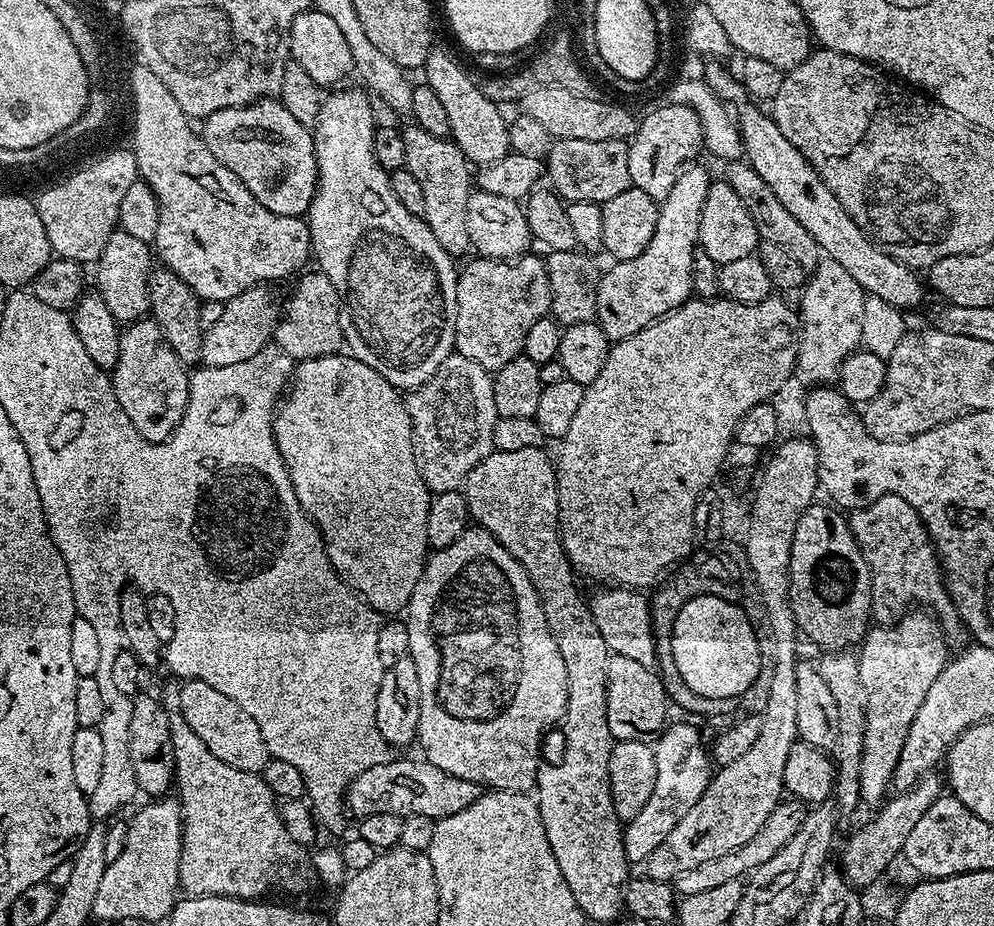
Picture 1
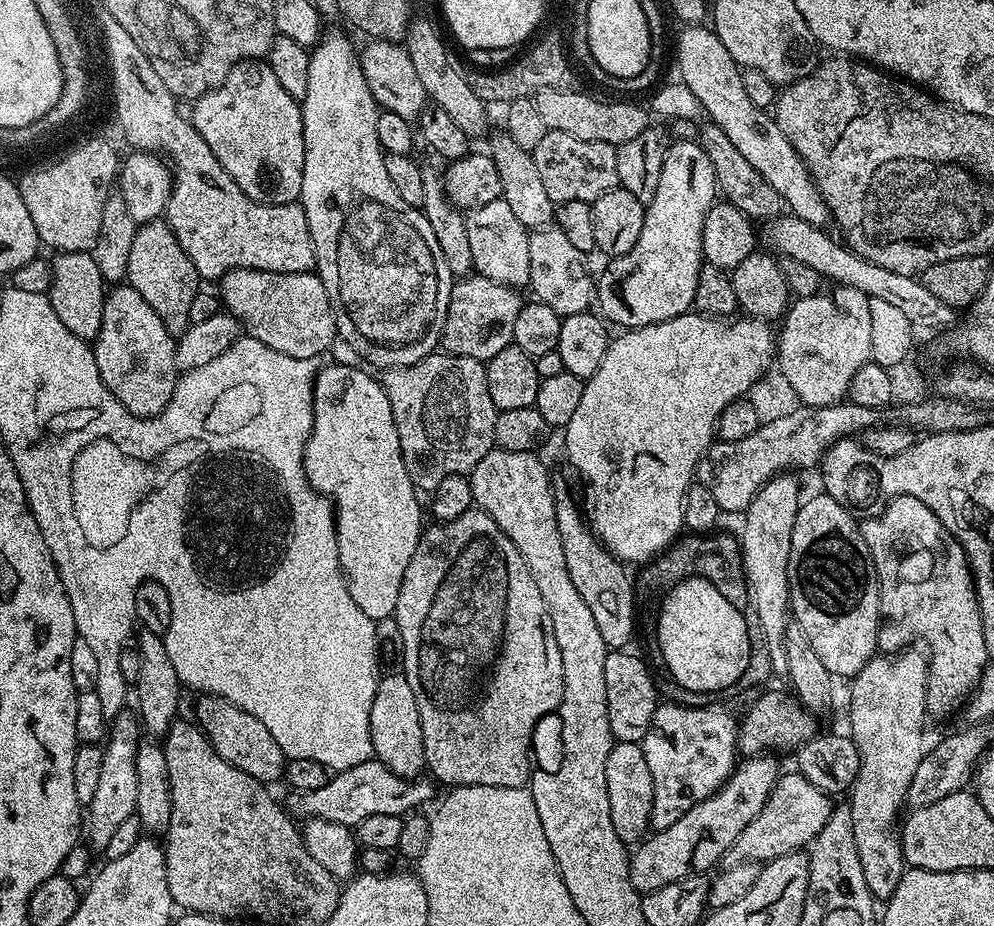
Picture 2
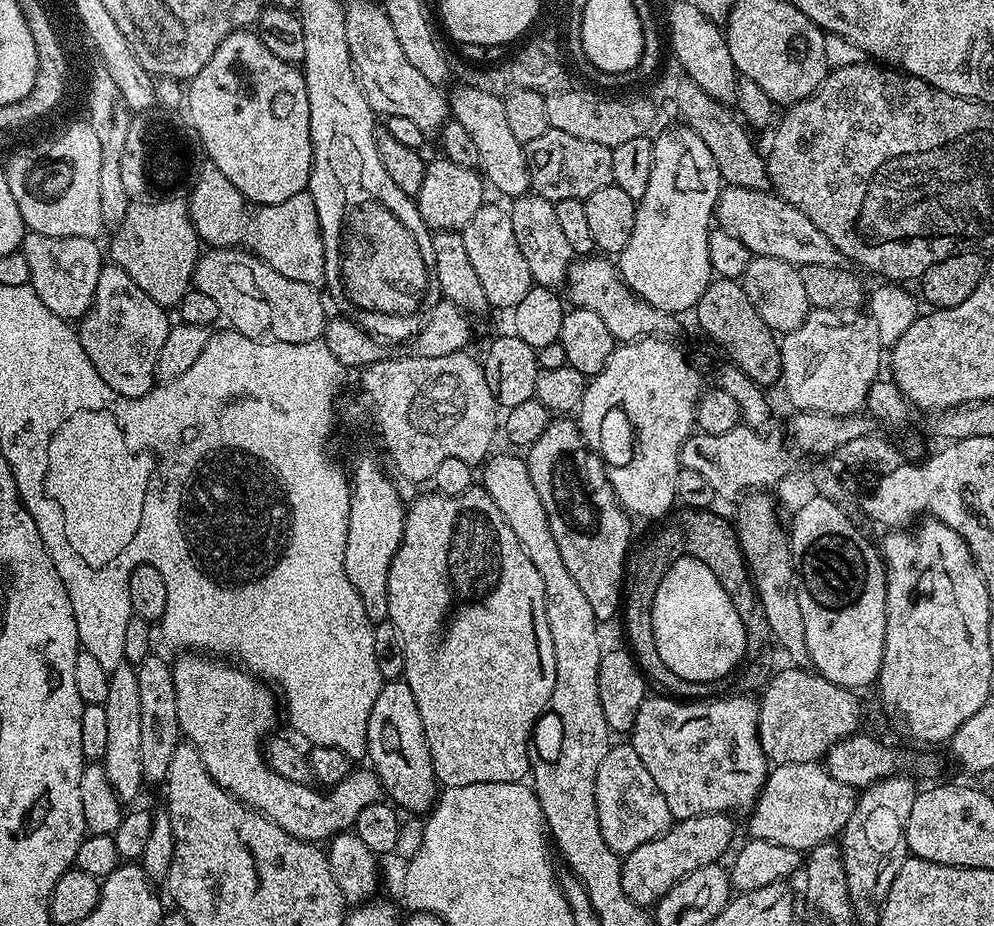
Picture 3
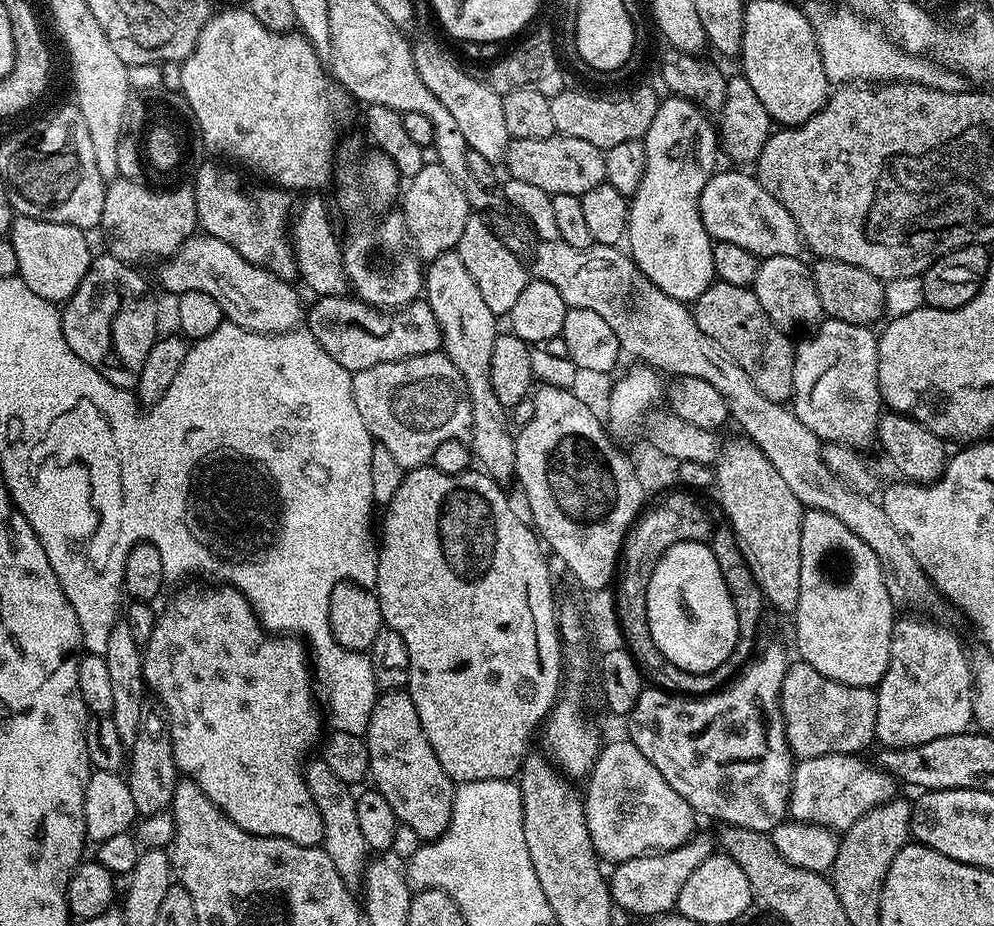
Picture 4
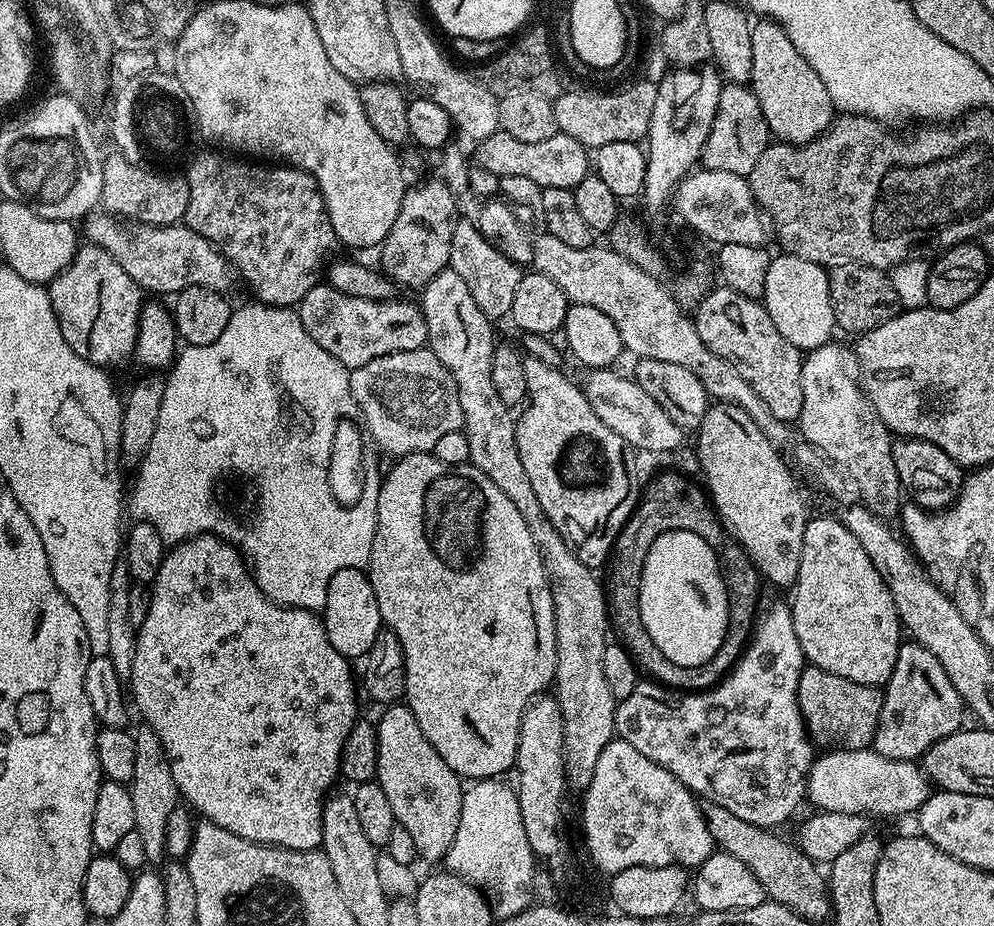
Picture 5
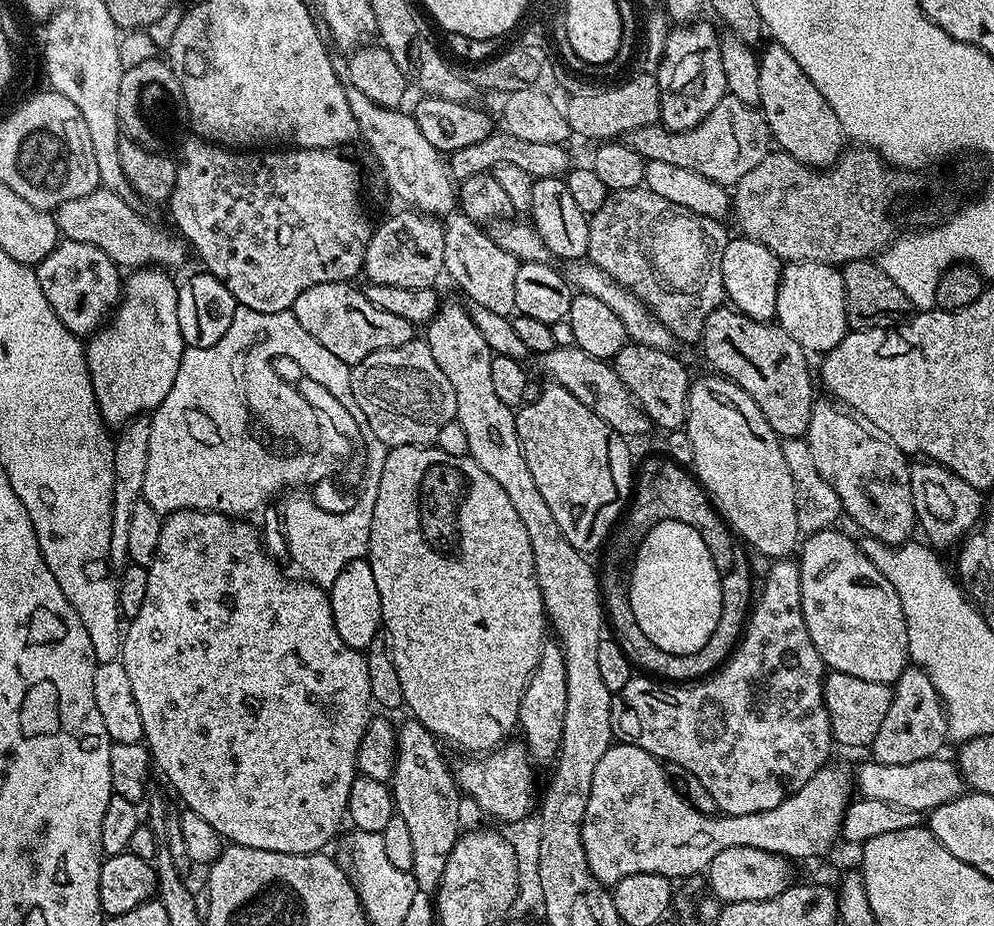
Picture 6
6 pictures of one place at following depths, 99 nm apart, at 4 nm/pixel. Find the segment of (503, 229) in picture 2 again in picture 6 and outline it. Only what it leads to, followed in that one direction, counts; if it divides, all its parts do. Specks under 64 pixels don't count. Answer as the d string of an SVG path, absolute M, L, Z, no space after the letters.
M459 210L448 213L444 226L444 272L462 291L468 300L494 310L494 314L511 317L516 312L514 302L514 277L521 262L498 244L497 239L487 236L485 229Z

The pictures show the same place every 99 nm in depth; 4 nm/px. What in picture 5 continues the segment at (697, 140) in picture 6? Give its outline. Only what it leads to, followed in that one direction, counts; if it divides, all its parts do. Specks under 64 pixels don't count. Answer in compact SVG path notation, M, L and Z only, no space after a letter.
M725 83L720 89L714 126L710 126L706 146L700 155L700 164L710 170L726 170L726 174L738 174L747 178L750 170L754 170L754 162L762 158L762 150L766 150L769 143L768 123L751 87L748 84Z

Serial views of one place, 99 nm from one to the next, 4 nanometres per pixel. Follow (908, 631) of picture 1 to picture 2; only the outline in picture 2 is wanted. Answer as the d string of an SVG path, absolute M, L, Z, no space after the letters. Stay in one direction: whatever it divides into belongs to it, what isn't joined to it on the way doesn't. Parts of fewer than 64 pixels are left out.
M916 650L877 654L850 680L852 693L848 696L848 724L852 727L852 740L860 751L860 769L850 789L854 842L858 842L858 858L862 858L862 874L866 874L866 886L870 886L873 897L880 902L890 899L906 870L896 818L900 814L900 807L905 807L910 782L914 782L914 770L918 770L918 762L922 762L926 751L924 716L929 715L928 658L923 651L912 651Z

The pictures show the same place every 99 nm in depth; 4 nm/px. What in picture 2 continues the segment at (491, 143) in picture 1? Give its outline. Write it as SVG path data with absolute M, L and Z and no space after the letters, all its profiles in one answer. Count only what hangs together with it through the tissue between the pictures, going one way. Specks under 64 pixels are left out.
M413 19L408 26L406 47L410 62L414 62L414 70L426 90L429 101L442 106L442 110L446 110L446 114L454 118L454 123L461 128L462 134L470 138L482 135L488 128L488 116L484 113L486 105L478 98L478 94L474 94L474 90L470 90L468 72L460 69L458 61L452 60L439 30L428 20Z

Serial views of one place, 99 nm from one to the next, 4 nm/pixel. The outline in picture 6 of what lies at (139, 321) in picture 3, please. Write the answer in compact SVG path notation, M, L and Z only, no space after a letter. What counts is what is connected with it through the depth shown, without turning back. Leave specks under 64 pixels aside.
M61 239L42 262L35 265L38 286L42 286L42 294L46 294L46 302L54 306L54 314L58 314L60 321L72 331L75 336L87 338L101 327L113 315L114 309L119 305L122 295L122 272L115 262L98 246L90 246L90 242L74 242Z

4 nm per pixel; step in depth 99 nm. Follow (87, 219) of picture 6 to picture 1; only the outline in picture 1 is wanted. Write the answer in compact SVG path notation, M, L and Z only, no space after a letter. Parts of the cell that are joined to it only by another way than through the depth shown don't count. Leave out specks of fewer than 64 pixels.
M307 272L293 286L292 293L288 296L288 305L283 305L282 319L277 323L274 333L275 347L296 362L319 356L335 356L339 349L336 347L341 347L342 344L338 290L334 290L334 282L330 282L324 272Z

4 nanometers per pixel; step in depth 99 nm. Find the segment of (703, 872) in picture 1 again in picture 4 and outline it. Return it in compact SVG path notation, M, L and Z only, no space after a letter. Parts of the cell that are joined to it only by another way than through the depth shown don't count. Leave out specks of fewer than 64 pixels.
M826 754L818 758L801 760L792 769L792 788L788 791L788 811L793 821L817 824L833 830L849 828L862 814L882 806L897 795L897 781L893 780L883 768L875 763L867 764L859 755Z

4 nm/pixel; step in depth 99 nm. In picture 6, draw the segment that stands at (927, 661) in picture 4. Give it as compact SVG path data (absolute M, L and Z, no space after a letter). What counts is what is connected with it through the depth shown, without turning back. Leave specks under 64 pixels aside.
M905 668L892 689L890 711L870 745L871 759L886 766L906 766L906 762L922 762L931 756L940 756L940 747L948 739L948 716L944 713L944 703L940 700L938 690L934 690L934 682L930 682L923 668Z

